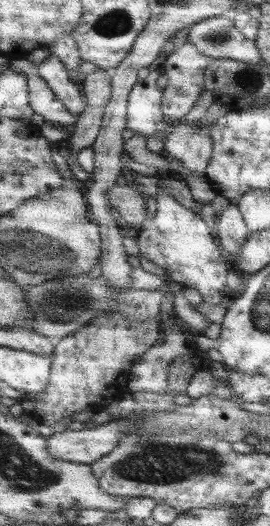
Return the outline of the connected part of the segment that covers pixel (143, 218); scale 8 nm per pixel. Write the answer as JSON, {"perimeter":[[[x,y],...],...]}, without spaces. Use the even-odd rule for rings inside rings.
{"perimeter":[[[115,185],[109,191],[109,201],[119,211],[125,229],[141,231],[143,225],[149,221],[145,193],[139,193],[135,185]]]}

